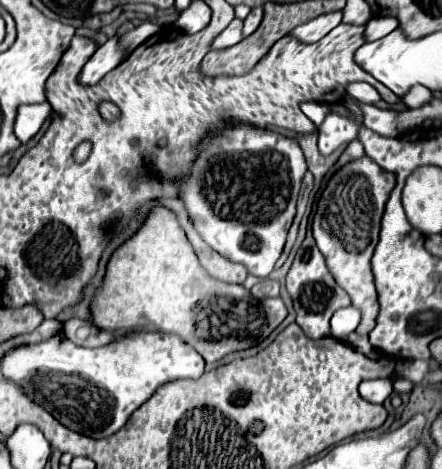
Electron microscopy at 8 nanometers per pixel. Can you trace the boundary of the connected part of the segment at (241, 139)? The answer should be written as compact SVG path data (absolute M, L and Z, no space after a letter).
M229 126L221 134L213 134L209 140L215 142L215 146L207 150L207 140L203 140L195 174L191 176L191 182L187 182L181 200L185 202L195 228L213 250L233 262L241 262L247 266L249 274L267 278L283 252L289 226L297 212L297 200L307 172L301 148L295 140L269 130L251 130L251 126Z

